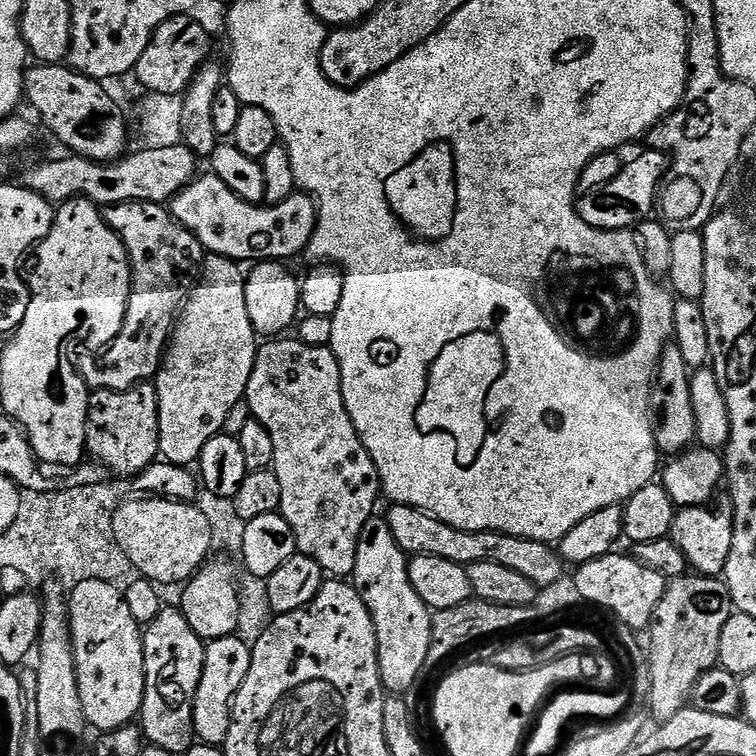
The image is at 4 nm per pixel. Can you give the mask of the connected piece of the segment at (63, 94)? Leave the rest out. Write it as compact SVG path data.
M37 63L27 69L24 94L27 103L36 107L45 126L68 147L69 153L97 160L99 164L110 164L129 151L126 113L106 94L101 81L92 80L64 64Z

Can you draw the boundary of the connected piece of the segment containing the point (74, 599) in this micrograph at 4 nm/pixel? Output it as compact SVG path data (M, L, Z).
M81 580L79 583L75 585L77 588L73 590L71 589L70 595L67 597L68 601L68 621L70 622L70 626L72 627L72 649L76 652L76 673L78 674L78 690L82 694L82 706L84 707L84 716L87 718L89 725L94 729L97 728L97 733L103 734L106 732L113 732L114 730L118 730L119 728L125 728L127 724L133 723L140 715L140 707L142 706L142 702L144 701L144 638L142 635L141 625L136 623L136 619L132 617L130 614L130 606L126 606L126 602L124 601L124 593L121 591L117 585L107 584L106 582L102 582L101 580Z

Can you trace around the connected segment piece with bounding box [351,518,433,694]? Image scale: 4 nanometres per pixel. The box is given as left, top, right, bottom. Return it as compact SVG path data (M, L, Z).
M373 518L366 522L358 542L358 554L351 579L360 589L366 606L372 611L378 646L378 666L384 691L408 694L420 672L425 671L426 654L430 654L433 613L418 598L408 573L409 557L394 542L387 519Z

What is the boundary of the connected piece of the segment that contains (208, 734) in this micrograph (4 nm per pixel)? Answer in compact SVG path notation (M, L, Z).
M236 634L207 641L204 649L202 678L198 682L198 694L194 698L195 739L201 744L223 745L232 721L232 700L238 694L246 674L250 670L252 649L247 641Z

